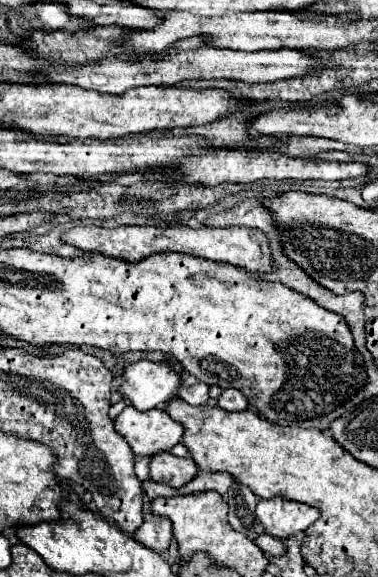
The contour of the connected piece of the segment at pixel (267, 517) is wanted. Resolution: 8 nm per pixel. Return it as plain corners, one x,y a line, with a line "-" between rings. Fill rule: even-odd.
285,497
259,499
255,513
265,527
265,533
277,539
287,539
289,535
297,535
319,519
317,507
289,501

